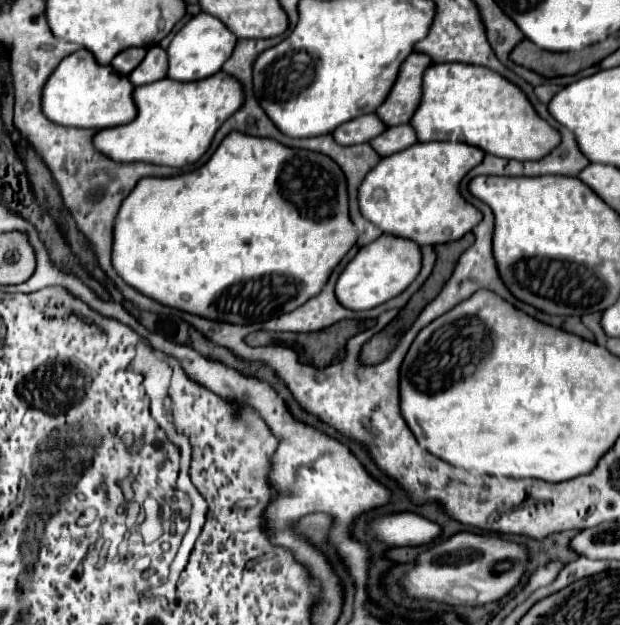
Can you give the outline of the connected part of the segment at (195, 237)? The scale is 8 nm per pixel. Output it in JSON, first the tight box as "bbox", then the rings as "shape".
{"bbox":[113,131,359,323],"shape":[[[231,131],[217,151],[211,155],[211,159],[201,165],[195,171],[177,175],[177,177],[145,177],[139,181],[139,185],[129,193],[129,197],[123,201],[117,221],[115,221],[115,249],[113,249],[113,265],[117,273],[141,291],[147,297],[153,297],[155,301],[177,307],[181,311],[189,311],[213,321],[225,321],[225,323],[263,323],[269,321],[271,317],[279,317],[283,313],[289,313],[291,309],[297,309],[303,305],[307,299],[315,297],[321,293],[323,285],[327,283],[329,275],[333,269],[339,265],[339,261],[347,255],[347,251],[357,243],[359,231],[349,219],[349,195],[347,195],[347,179],[341,167],[331,161],[331,157],[309,151],[309,149],[293,149],[285,147],[275,139],[267,137],[251,137],[239,131]]]}

